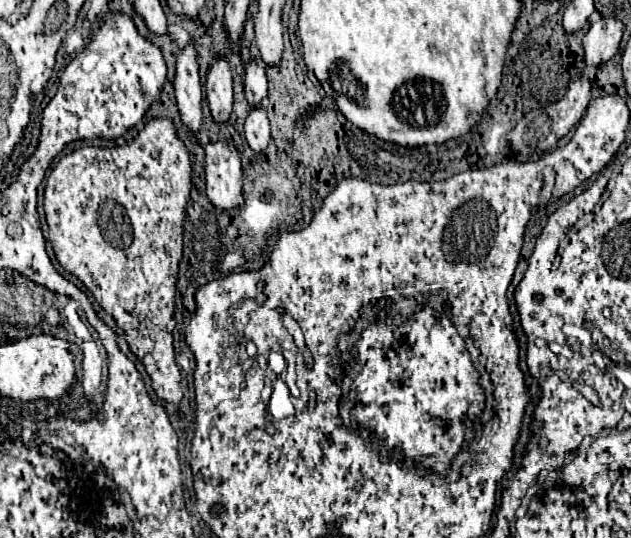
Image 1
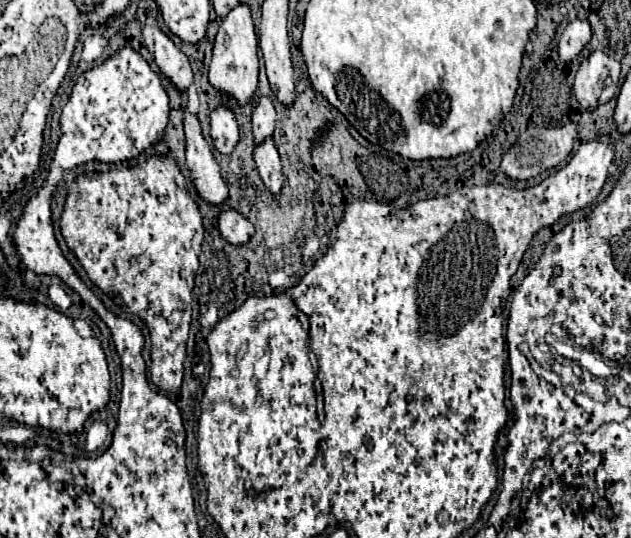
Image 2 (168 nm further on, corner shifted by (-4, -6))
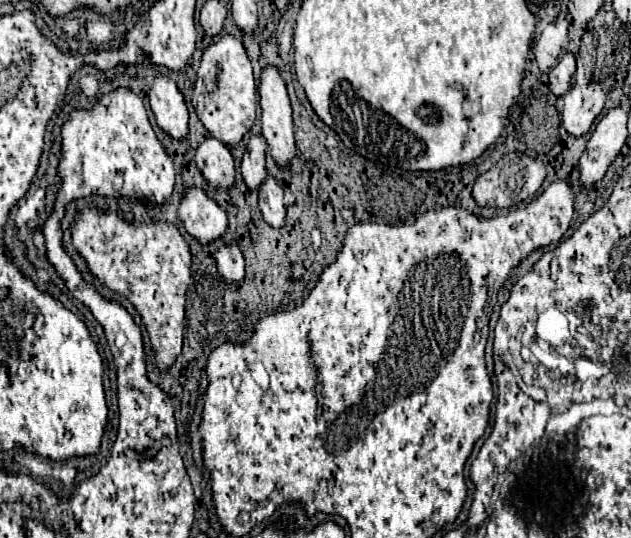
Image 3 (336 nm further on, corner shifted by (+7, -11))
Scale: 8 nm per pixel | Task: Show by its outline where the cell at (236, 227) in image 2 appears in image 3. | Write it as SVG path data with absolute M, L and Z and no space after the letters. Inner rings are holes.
M236 244L222 246L216 252L216 262L218 262L218 274L222 276L224 282L234 282L234 286L242 286L246 272L242 252Z

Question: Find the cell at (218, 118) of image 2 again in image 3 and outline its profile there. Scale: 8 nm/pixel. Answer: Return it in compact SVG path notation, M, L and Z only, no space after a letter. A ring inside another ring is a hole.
M206 138L196 150L196 166L208 186L230 190L234 184L234 160L230 150L216 138Z

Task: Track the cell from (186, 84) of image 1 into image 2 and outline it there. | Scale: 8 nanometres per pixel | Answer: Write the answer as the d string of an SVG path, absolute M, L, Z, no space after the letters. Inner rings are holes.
M185 111L183 123L185 123L185 137L187 137L187 167L191 169L193 185L205 201L219 205L229 195L221 179L219 165L211 153L211 147L201 133L201 121L195 113Z

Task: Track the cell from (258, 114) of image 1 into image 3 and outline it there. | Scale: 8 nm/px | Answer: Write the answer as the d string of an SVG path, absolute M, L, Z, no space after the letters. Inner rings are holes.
M266 176L266 180L258 190L258 200L260 200L264 222L272 228L282 228L286 224L286 206L284 206L282 186L274 178Z

